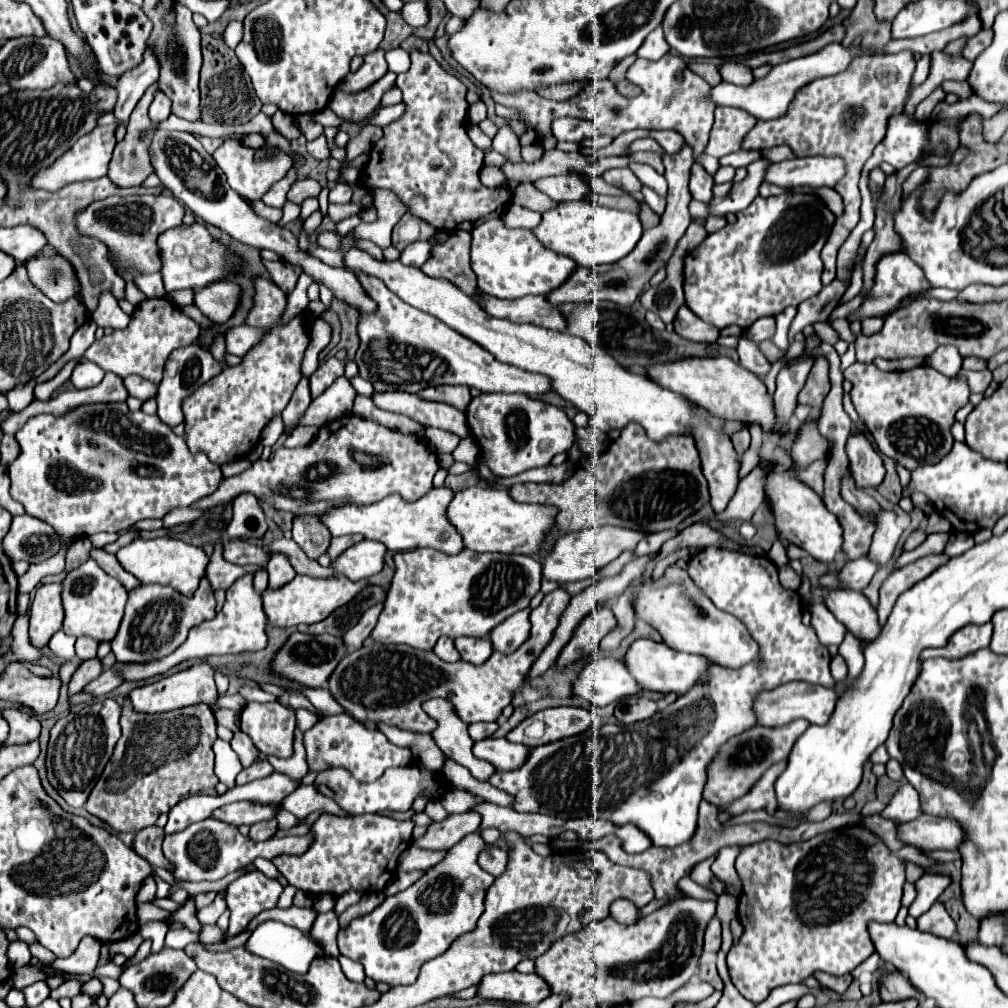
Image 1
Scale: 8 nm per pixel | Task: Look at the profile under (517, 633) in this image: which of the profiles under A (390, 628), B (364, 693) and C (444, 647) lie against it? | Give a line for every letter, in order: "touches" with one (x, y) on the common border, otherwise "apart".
A: touches (506, 618)
B: touches (523, 641)
C: apart

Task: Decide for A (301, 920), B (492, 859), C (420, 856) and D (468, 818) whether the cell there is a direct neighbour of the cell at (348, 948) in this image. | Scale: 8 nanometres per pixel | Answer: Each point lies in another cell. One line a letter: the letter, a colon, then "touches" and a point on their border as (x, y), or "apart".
A: apart
B: touches (480, 866)
C: touches (436, 862)
D: touches (461, 839)

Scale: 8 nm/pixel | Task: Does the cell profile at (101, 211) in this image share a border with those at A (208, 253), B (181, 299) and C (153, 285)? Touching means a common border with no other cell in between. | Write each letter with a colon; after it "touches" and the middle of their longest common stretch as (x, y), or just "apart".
A: touches (157, 245)
B: apart
C: touches (146, 273)

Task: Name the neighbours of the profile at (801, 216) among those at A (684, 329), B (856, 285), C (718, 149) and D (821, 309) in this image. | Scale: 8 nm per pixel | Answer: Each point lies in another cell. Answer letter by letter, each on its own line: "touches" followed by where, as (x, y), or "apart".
A: touches (700, 318)
B: apart
C: apart
D: touches (810, 297)

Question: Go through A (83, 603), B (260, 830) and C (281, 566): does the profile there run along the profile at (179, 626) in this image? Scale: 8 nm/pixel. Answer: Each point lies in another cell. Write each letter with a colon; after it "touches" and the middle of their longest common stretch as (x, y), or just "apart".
A: touches (122, 616)
B: apart
C: apart

